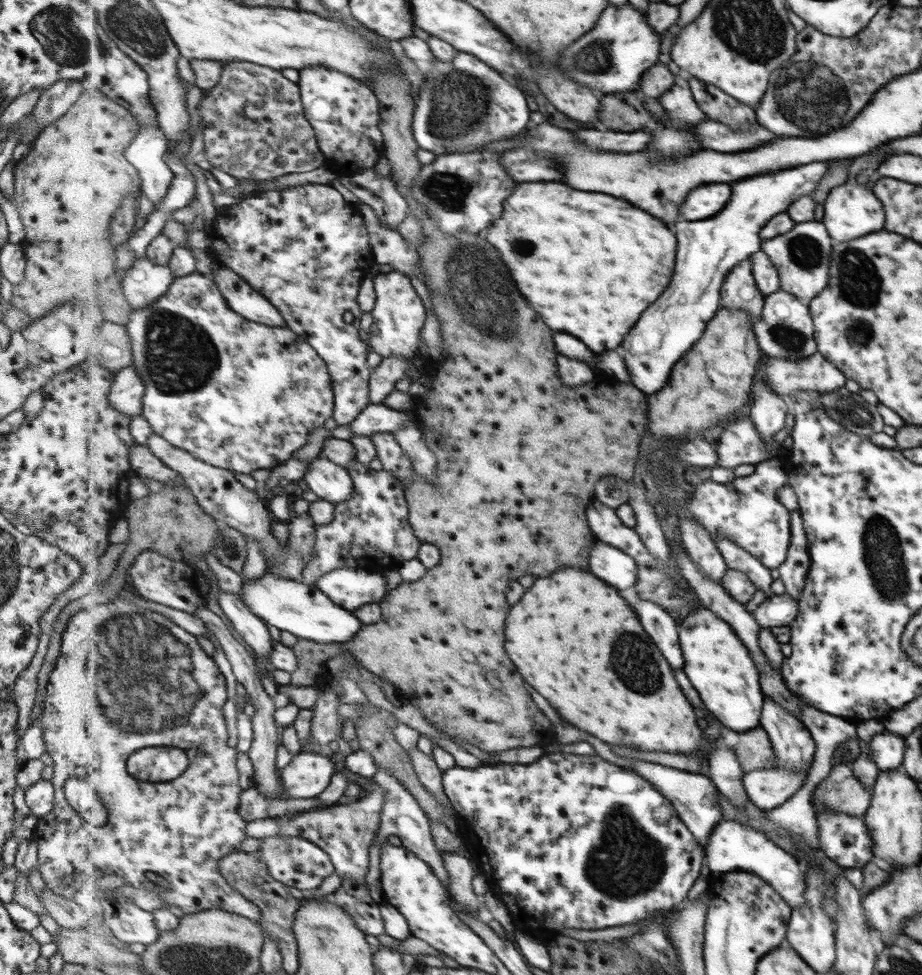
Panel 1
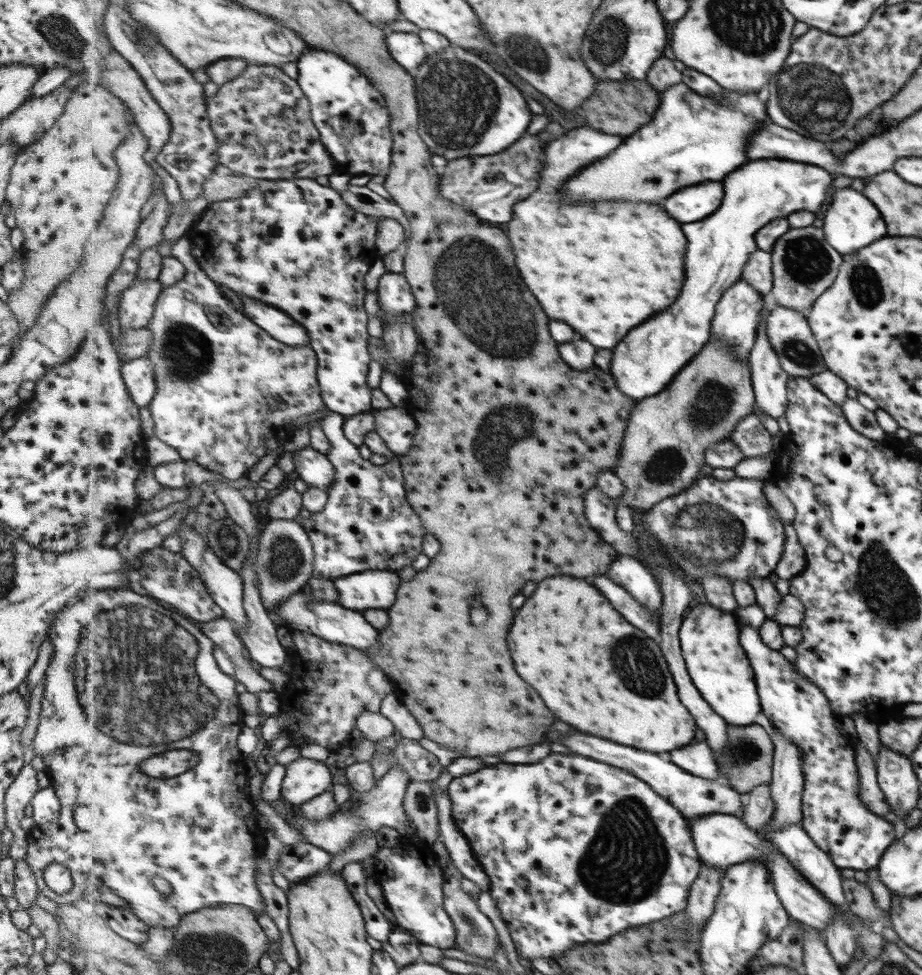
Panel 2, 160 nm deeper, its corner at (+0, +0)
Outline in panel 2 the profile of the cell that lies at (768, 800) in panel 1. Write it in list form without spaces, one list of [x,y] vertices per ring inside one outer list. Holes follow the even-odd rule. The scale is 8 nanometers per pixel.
[[[769,784],[755,786],[747,794],[747,802],[740,814],[753,831],[758,831],[774,814],[774,798],[771,796]]]

